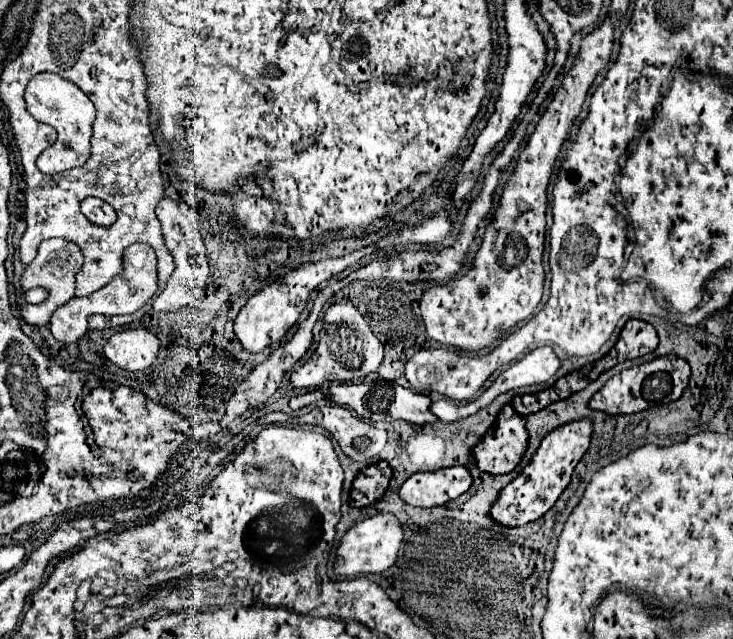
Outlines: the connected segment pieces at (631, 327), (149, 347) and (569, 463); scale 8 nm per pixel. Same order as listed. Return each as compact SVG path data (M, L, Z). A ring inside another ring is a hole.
M627 320L611 354L615 356L617 362L623 362L623 360L639 358L639 356L653 352L657 344L659 344L657 330L649 322Z
M149 330L115 332L105 346L105 356L115 366L137 372L149 368L157 360L159 340Z
M589 418L573 420L549 432L543 438L535 456L531 458L531 462L523 468L523 472L501 490L497 504L493 504L491 508L491 516L505 526L523 526L527 522L541 518L555 504L561 492L567 488L573 468L589 448L591 434L593 434L593 420Z

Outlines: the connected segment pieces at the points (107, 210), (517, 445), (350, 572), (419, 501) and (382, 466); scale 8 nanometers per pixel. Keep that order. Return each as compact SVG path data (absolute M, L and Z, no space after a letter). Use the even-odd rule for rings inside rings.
M85 198L81 202L81 212L87 216L89 222L97 224L97 226L111 226L115 224L115 212L111 206L107 206L105 200L101 198ZM109 214L109 216L105 216Z
M505 404L497 422L477 448L477 466L489 474L507 474L521 462L529 444L525 418Z
M375 514L359 524L355 524L343 538L337 548L337 560L335 560L335 574L341 576L367 576L389 570L399 556L399 550L403 546L403 524L393 514Z
M465 466L441 468L437 472L419 472L405 480L399 490L399 496L411 504L421 508L441 506L449 500L455 500L463 492L467 492L473 484L473 476Z
M383 460L363 468L351 488L351 506L365 508L379 502L381 496L385 496L385 492L389 490L391 478L393 478L393 470Z

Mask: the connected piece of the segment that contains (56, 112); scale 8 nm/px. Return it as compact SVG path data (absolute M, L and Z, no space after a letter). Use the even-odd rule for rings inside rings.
M43 72L31 78L25 90L25 102L31 116L39 122L47 122L57 130L57 142L41 152L37 158L37 168L43 174L57 174L63 168L69 168L67 164L77 162L83 164L89 158L89 140L91 140L91 124L95 120L95 106L87 98L85 92L79 90L77 84L65 80L59 74Z

